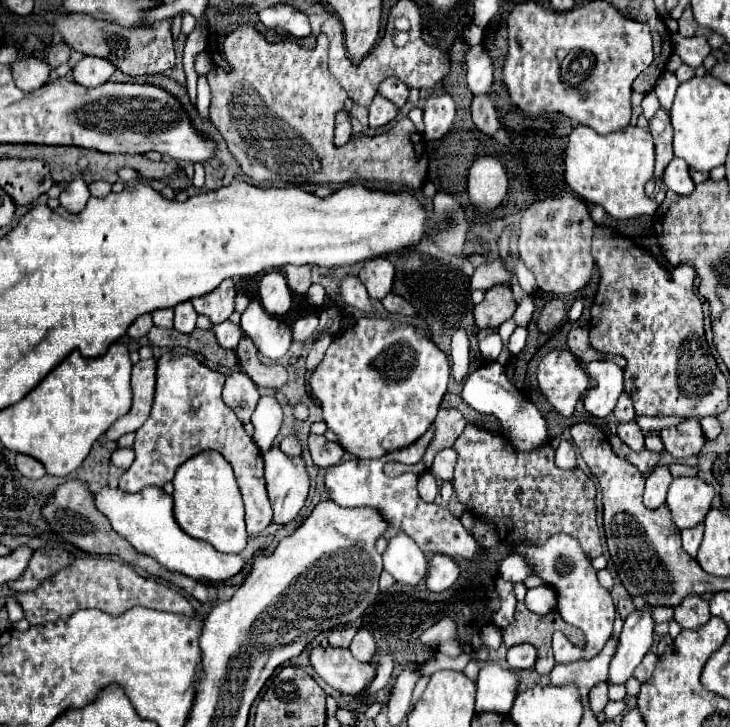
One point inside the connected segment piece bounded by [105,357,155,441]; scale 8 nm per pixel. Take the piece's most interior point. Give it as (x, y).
(143, 379)

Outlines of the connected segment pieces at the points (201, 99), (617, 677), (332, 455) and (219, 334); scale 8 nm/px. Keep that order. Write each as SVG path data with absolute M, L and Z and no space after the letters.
M205 75L197 79L197 107L203 117L209 115L209 83Z
M645 607L643 613L633 611L623 623L615 655L611 657L609 663L607 683L611 685L625 683L633 675L633 669L641 663L643 655L649 651L651 643L653 643L651 607Z
M309 433L309 437L307 437L307 445L309 445L309 451L311 451L313 463L321 465L321 467L337 465L341 461L343 453L345 453L343 449L339 449L337 443L329 443L325 437L313 435L313 433Z
M223 321L219 325L213 327L215 331L215 337L217 337L217 343L223 347L223 349L229 349L229 351L235 351L237 345L239 345L239 339L241 339L241 329L239 325L233 325L229 321Z

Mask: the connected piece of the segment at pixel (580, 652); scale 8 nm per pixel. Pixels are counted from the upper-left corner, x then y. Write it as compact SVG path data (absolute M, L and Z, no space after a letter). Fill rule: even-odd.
M553 535L545 545L541 545L541 547L521 545L521 547L517 547L517 553L525 555L527 561L531 561L535 565L537 575L557 591L557 595L559 595L557 611L563 617L563 621L579 627L585 633L583 647L573 645L561 631L553 633L551 643L556 664L567 664L570 661L577 661L577 659L595 657L611 637L611 629L613 629L613 621L615 621L615 605L613 605L611 593L599 585L597 575L595 575L597 571L589 565L589 557L581 551L579 543L569 535ZM559 563L567 565L569 571L563 573L557 567Z

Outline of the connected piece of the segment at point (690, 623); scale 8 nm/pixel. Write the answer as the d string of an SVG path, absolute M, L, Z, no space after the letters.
M701 595L685 597L681 605L675 607L675 621L683 629L699 629L701 625L707 623L709 617L711 617L709 603Z

